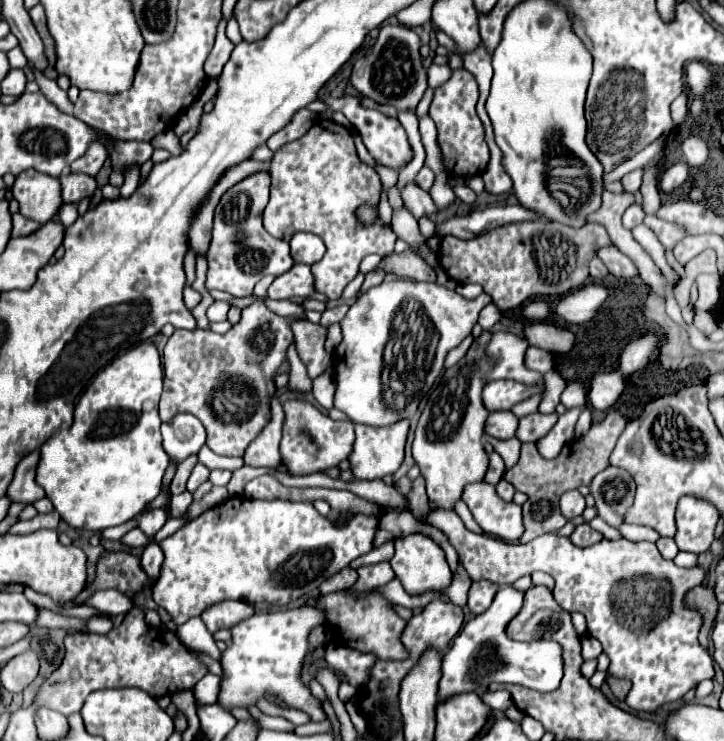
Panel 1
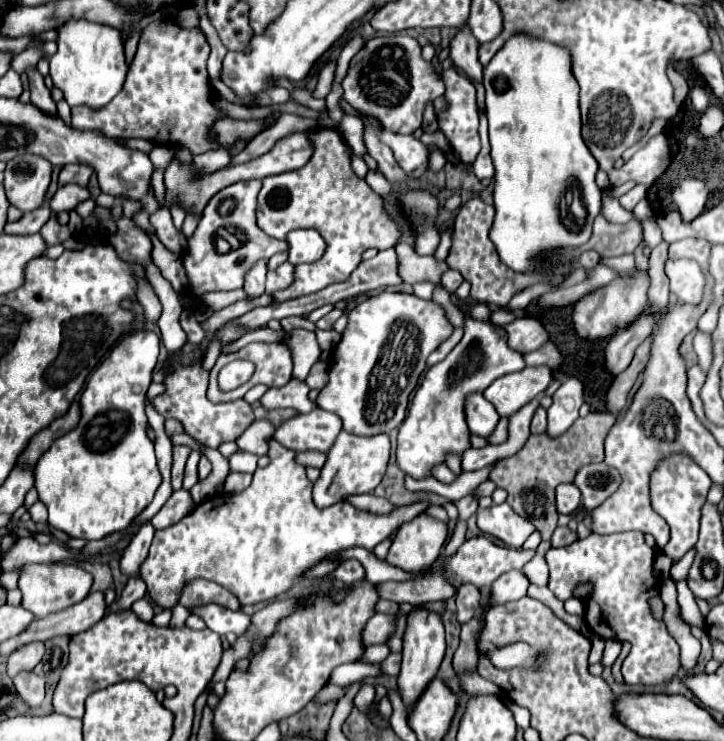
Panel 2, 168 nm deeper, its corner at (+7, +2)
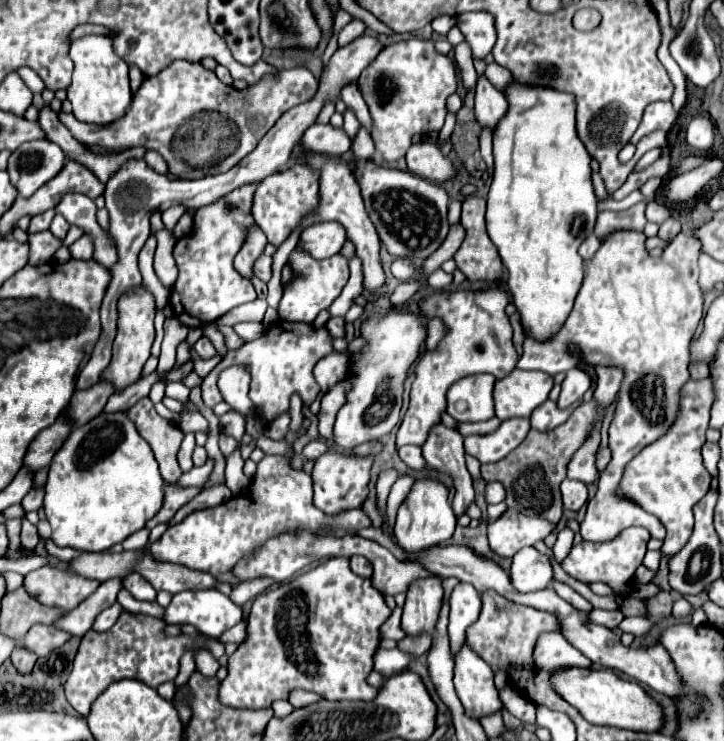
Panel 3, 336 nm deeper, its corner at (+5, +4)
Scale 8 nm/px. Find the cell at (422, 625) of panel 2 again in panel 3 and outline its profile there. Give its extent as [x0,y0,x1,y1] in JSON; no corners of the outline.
[403,575,443,635]

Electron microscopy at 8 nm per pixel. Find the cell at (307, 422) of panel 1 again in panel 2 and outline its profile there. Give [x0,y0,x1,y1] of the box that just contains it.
[275,409,343,453]

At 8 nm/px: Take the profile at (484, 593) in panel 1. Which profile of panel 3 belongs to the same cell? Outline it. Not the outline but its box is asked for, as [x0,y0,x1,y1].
[449,583,481,655]

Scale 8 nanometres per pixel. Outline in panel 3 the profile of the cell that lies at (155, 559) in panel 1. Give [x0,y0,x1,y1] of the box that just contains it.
[93,603,121,633]

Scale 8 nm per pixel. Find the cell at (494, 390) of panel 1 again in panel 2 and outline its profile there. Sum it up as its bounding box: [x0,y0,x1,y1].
[483,365,553,417]

